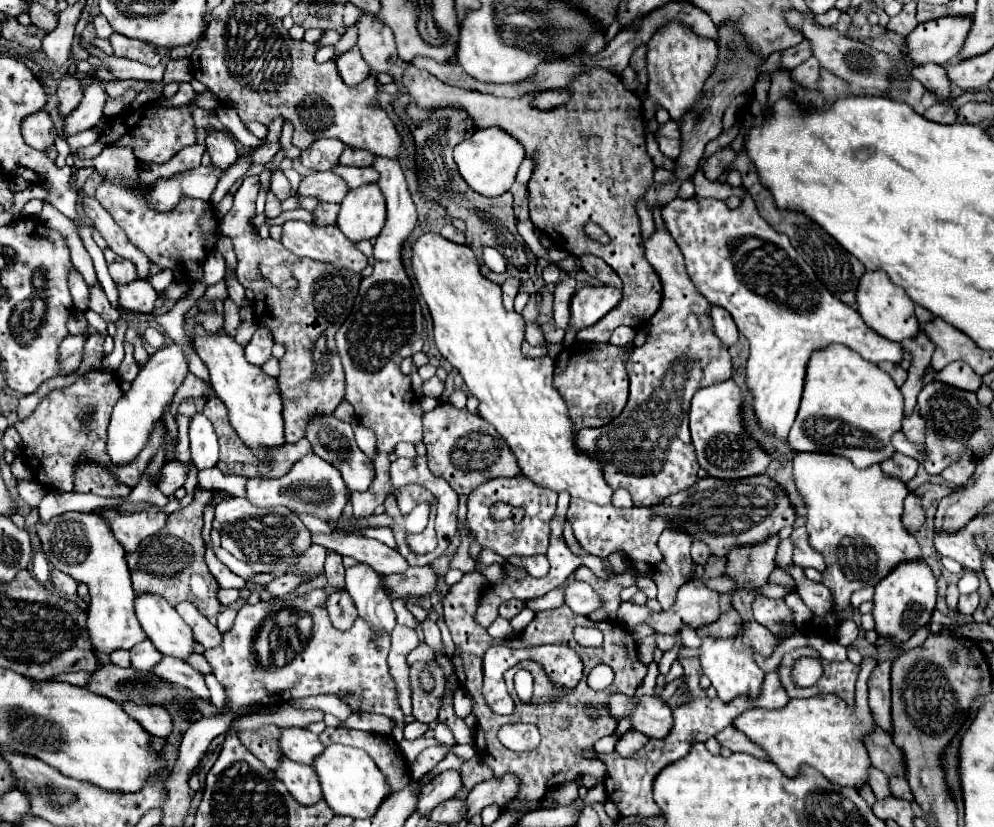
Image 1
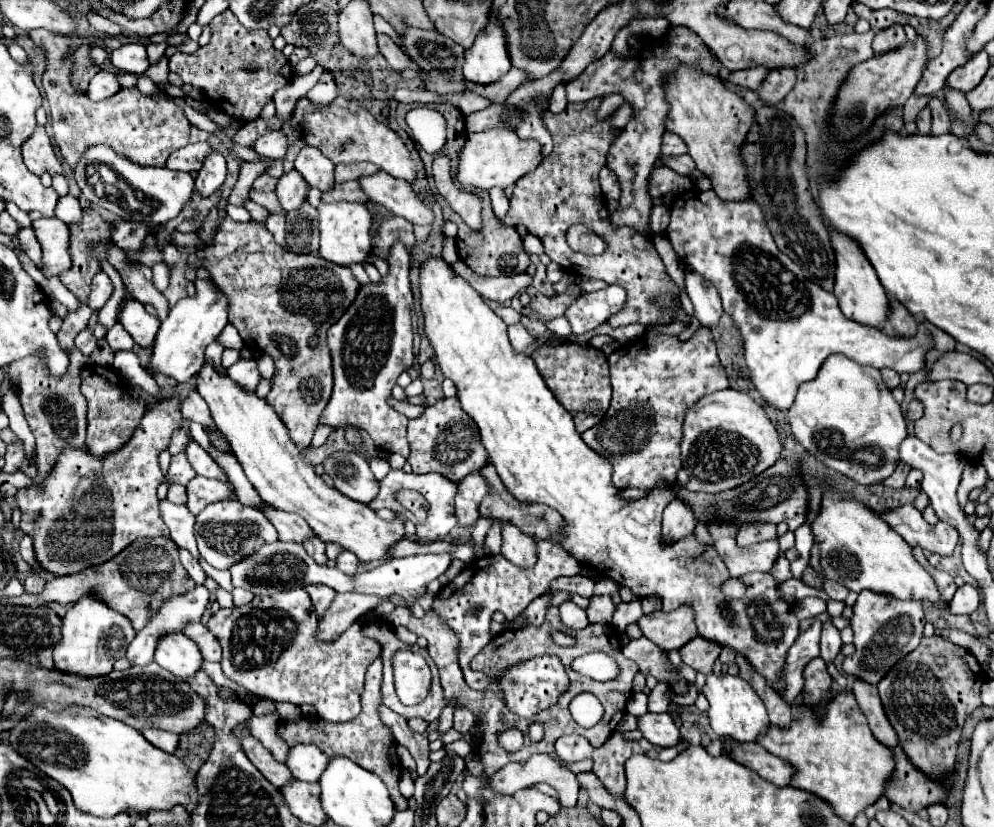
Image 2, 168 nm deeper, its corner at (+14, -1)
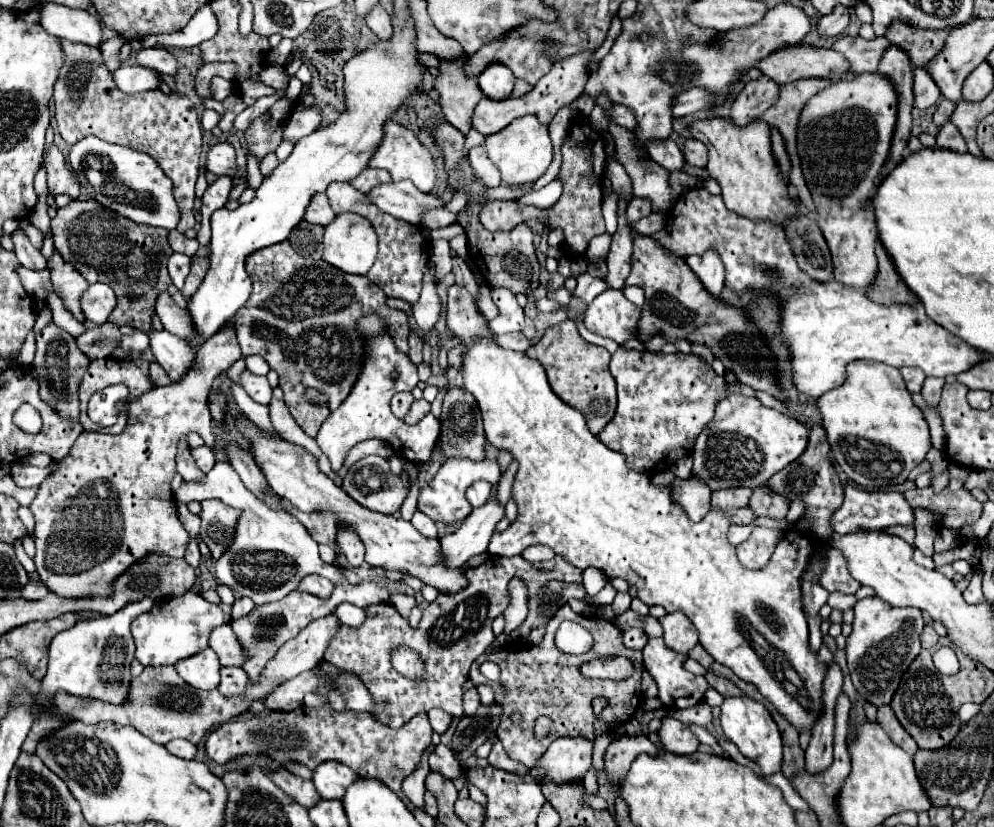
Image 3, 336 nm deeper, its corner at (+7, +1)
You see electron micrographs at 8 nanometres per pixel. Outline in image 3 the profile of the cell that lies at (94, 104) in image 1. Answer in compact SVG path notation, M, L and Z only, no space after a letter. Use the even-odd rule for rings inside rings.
M121 65L113 75L117 81L117 87L123 93L153 91L153 89L159 89L159 83L163 81L163 75L159 75L153 69L145 69L141 65Z

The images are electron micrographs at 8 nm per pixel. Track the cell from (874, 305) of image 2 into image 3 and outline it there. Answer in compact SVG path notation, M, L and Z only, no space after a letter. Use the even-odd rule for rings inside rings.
M861 73L855 75L853 81L841 79L837 83L831 83L827 89L809 99L799 115L797 153L803 167L803 177L817 207L817 225L823 231L823 237L831 251L835 279L849 287L863 285L863 289L869 289L873 281L871 279L873 271L877 273L877 259L875 259L877 227L869 199L871 189L875 187L875 177L879 175L889 155L895 121L897 121L897 93L893 83L879 73Z

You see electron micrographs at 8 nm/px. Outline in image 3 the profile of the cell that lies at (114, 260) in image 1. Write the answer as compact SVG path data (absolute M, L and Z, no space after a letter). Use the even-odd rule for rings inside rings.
M101 283L89 285L89 289L81 297L81 311L83 311L85 319L95 325L103 325L115 305L117 305L117 297L115 297L113 289L109 289L109 285L101 285Z

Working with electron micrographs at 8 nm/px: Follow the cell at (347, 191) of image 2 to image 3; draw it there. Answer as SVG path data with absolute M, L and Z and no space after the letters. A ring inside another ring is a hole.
M399 181L389 185L379 185L371 189L367 197L385 213L399 217L411 225L421 225L425 211L435 207L445 207L445 203L429 193L421 193L411 181Z

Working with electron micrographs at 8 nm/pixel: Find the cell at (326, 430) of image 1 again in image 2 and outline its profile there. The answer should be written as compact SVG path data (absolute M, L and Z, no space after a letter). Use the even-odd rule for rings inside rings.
M336 451L322 465L324 473L334 479L334 487L348 499L370 503L378 495L380 485L364 457L350 451Z

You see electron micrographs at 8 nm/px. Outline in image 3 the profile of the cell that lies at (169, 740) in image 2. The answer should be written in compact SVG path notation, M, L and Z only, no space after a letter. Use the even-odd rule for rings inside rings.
M185 739L169 741L167 749L169 749L173 755L177 755L177 757L181 757L181 759L187 759L187 761L191 761L191 759L195 757L195 753L197 753L197 747L195 747L193 743L185 741Z

